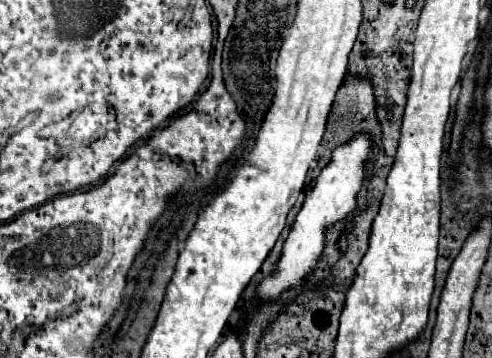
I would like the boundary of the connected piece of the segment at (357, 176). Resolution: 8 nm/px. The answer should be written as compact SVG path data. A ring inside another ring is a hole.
M357 134L349 144L335 148L331 164L323 168L323 172L317 178L317 184L309 190L305 204L295 218L295 224L289 232L289 238L285 240L283 254L279 258L275 272L261 282L261 286L257 290L259 296L269 298L269 296L277 296L285 290L291 290L295 286L299 286L299 288L305 286L303 280L307 278L307 274L313 272L317 260L321 258L325 230L331 224L349 218L357 206L357 192L363 186L363 162L369 156L369 152L371 152L371 138L367 134Z

